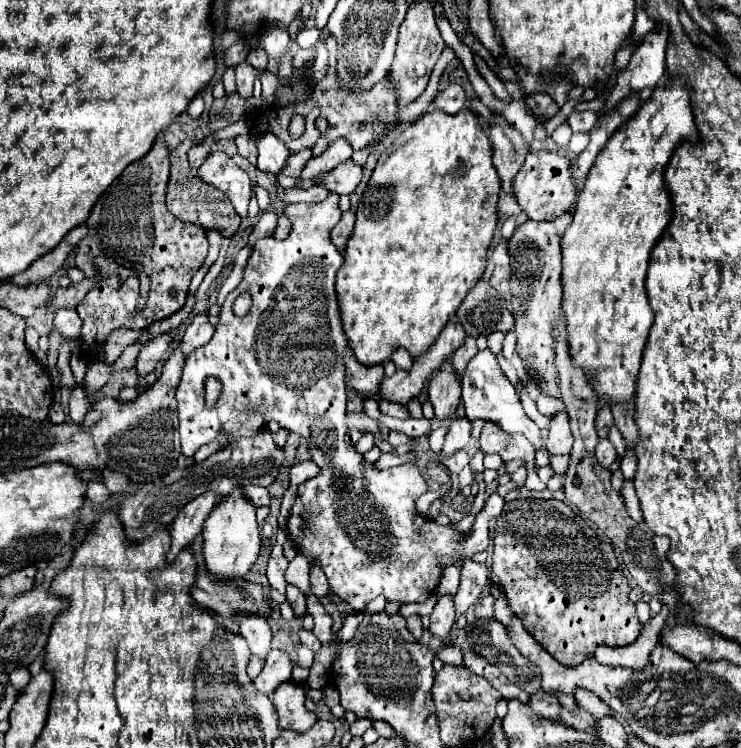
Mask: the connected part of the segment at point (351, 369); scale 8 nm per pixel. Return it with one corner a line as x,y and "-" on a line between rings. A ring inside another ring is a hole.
347,353
345,355
345,383
347,387
361,391
361,393
377,393
379,383
383,379
383,365
373,365
365,367
357,363
357,359

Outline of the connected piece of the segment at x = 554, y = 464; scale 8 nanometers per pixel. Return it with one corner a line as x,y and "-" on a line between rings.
549,455
549,467
553,469
555,475
565,475
567,465
569,465
569,457
551,457

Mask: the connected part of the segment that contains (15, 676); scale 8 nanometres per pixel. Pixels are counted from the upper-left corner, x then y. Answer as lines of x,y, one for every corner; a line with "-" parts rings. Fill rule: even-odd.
17,669
17,671
13,671
13,673
9,675
11,685
15,685
15,689
19,689
19,691
29,683
29,679
31,679
31,675
29,675
27,669

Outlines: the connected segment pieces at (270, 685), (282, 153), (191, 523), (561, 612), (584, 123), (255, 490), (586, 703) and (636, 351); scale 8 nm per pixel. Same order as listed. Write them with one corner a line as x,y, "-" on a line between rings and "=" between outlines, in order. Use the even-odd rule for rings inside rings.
271,649
263,671
255,679
255,687
261,693
271,695
271,691
275,691
283,681
291,679
291,671
293,671
293,661
291,661
289,653
281,651
281,649
=
271,131
261,133
257,137
257,147
259,147
257,167
267,171
267,173
277,173
283,167
287,155
289,155
287,145
=
203,493
195,497
195,501
189,501
177,515
177,519
171,523
171,549
167,555
167,561
173,561
175,555
193,543
195,535
201,533
203,521
207,519
207,513
217,503
217,493
=
513,499
513,501
507,501
503,513
499,515
499,521
495,525
495,549
493,549
493,563
491,563
491,581
493,583
499,583
507,595
507,601
511,605
511,609
515,611
515,615
523,621
525,629
563,665
579,665
585,657
591,657
593,655
593,649
601,643
605,645
611,645
611,647
621,647
621,645
629,645
633,643
639,633
641,633
641,623
637,619
637,611
635,611
635,603
631,603
629,599
629,583
627,583
627,577
623,573
623,567
613,551
613,545
603,537
599,535
599,531
595,531
571,505
563,503
563,501
545,501
545,499
=
575,111
569,115
567,123
571,125
573,133
589,133
597,125
599,119
601,119
599,111
583,111
583,113
=
247,485
245,487
245,493
247,493
247,497
257,505
257,507
263,507
263,505
269,505
269,501
271,501
271,495
269,495
269,491
265,489
265,487
257,487
257,485
=
581,687
575,689
573,697
575,697
575,701
577,701
579,705
583,705
585,709
589,709
593,715
599,713
599,719
605,717
605,715
611,715
611,711
607,709
607,705
603,705
603,701
601,701
597,695
593,695
591,691
587,691
587,689
581,689
=
669,79
663,87
657,87
643,103
643,107
623,123
617,133
607,141
605,149
595,159
591,173
575,201
573,221
565,229
563,249
563,301
561,309
567,319
567,343
571,363
585,369
595,381
595,393
607,405
629,401
635,395
637,373
641,367
641,353
653,325
653,309
649,307
645,293
645,273
649,265
649,253
671,217
671,201
663,183
665,165
673,155
679,141
697,141
697,127
689,103
689,89
683,79

